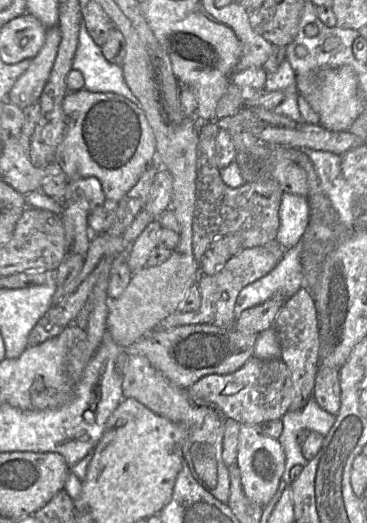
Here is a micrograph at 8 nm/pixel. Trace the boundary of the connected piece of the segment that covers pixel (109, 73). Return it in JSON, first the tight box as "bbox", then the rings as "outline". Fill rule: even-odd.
{"bbox":[72,22,140,106],"outline":[[[83,22],[79,28],[78,45],[73,58],[72,69],[83,74],[84,89],[93,93],[115,93],[140,106],[139,100],[125,82],[122,65],[112,64],[105,59],[101,46],[94,42]]]}

